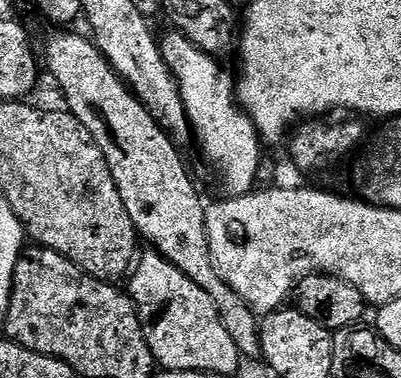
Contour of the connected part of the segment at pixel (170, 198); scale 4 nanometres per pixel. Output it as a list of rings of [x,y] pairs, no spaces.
[[[55,30],[43,48],[44,54],[47,55],[47,68],[51,71],[52,78],[59,83],[64,98],[67,99],[66,111],[71,112],[80,120],[97,142],[97,146],[101,148],[109,164],[109,170],[112,171],[113,181],[116,182],[121,199],[125,202],[125,207],[135,223],[138,235],[144,241],[147,239],[151,243],[148,245],[154,251],[164,256],[173,266],[177,266],[181,274],[197,282],[197,286],[201,286],[201,290],[205,290],[205,294],[213,298],[219,311],[219,320],[225,326],[225,330],[229,330],[229,338],[233,338],[240,357],[258,357],[261,352],[259,347],[260,317],[225,283],[219,271],[215,269],[207,237],[205,200],[199,197],[199,192],[195,189],[190,174],[187,173],[187,164],[183,161],[182,154],[179,153],[182,151],[149,114],[149,110],[145,110],[145,106],[124,84],[123,79],[111,69],[111,63],[100,54],[94,39],[84,36],[74,36],[71,30]]]

